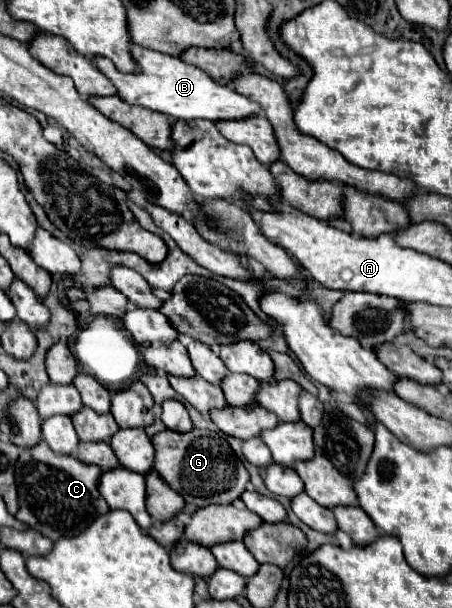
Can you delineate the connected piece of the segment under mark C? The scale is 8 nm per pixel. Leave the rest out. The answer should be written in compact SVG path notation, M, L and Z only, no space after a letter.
M46 442L26 448L20 452L16 464L16 486L20 496L20 510L16 518L30 524L30 528L38 530L52 542L78 536L88 528L88 522L94 522L98 516L110 512L106 500L98 492L100 476L102 468L82 464L72 456L58 456L46 446Z

